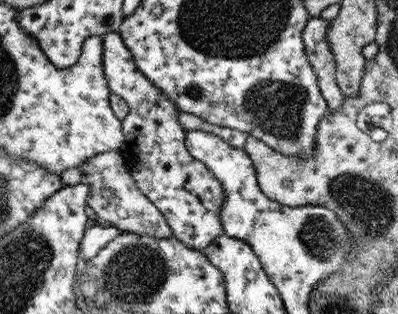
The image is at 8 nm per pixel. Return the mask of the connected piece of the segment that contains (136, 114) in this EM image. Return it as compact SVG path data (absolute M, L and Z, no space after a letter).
M111 32L102 38L102 45L105 47L103 51L103 65L105 66L105 75L109 81L109 86L111 91L115 95L121 96L129 106L129 113L122 119L122 132L125 137L125 141L121 146L121 154L125 157L125 163L130 167L130 172L132 173L132 178L134 179L137 189L151 202L157 209L163 214L163 217L167 220L169 227L171 228L172 235L174 235L180 242L185 243L185 245L195 248L196 250L203 250L208 247L218 237L223 233L223 225L221 218L222 204L224 203L224 187L222 182L214 176L214 172L206 166L202 161L195 158L190 152L189 147L186 145L186 128L179 121L179 111L178 106L172 101L172 99L163 90L160 90L158 86L154 84L147 76L142 74L142 71L138 69L137 62L134 60L133 53L130 52L130 48L125 44L123 38L118 34L118 32Z

